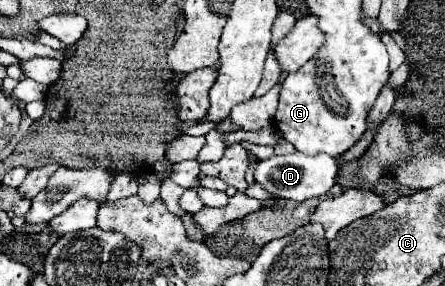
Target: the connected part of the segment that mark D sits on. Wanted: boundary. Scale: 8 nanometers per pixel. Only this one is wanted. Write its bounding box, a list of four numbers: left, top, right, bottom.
[254,152,338,202]

